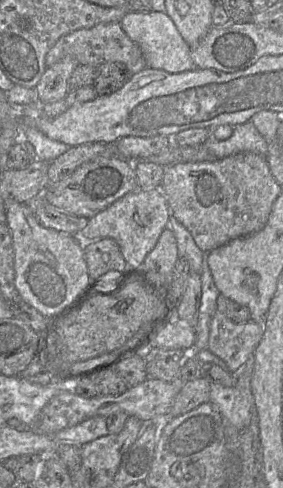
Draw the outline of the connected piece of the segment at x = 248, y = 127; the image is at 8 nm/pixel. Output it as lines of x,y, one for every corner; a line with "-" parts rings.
251,121
233,127
230,138
224,141
210,138
202,145
217,159
223,159
240,152
266,155
267,143

